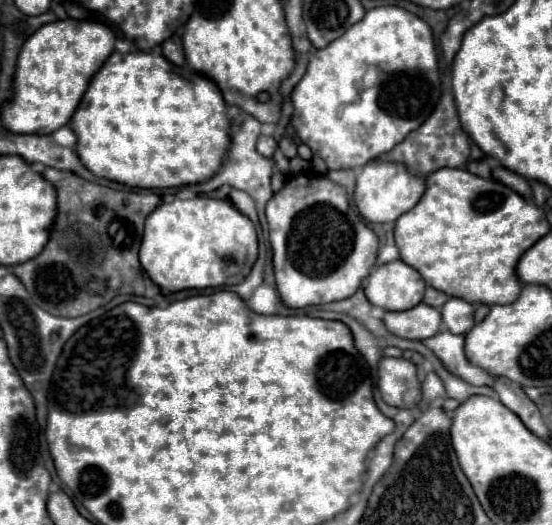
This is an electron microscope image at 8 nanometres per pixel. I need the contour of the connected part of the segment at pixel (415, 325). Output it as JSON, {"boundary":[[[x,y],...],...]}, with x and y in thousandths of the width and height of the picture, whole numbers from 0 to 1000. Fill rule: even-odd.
{"boundary":[[[761,577],[739,592],[721,592],[721,596],[703,592],[696,600],[696,615],[707,634],[714,634],[728,646],[768,650],[797,630],[801,608],[797,608],[797,592],[790,585]]]}

